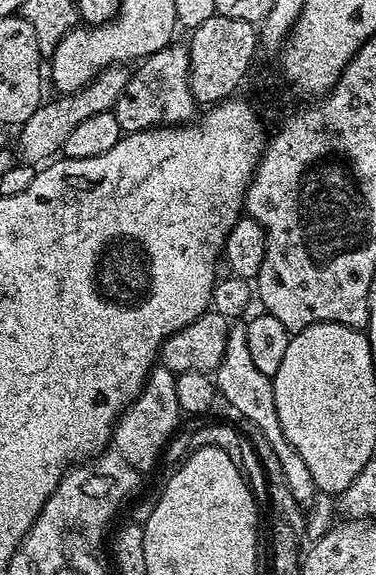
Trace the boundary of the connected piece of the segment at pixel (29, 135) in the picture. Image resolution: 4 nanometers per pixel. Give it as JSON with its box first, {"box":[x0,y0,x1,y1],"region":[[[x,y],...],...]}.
{"box":[16,65,131,165],"region":[[[114,65],[105,71],[99,71],[86,87],[80,87],[72,93],[61,93],[50,101],[42,102],[41,106],[27,117],[27,121],[20,124],[17,135],[16,154],[22,164],[41,165],[52,160],[60,152],[63,141],[79,126],[79,121],[92,117],[95,113],[112,111],[117,105],[117,99],[127,85],[131,71],[128,66]]]}

